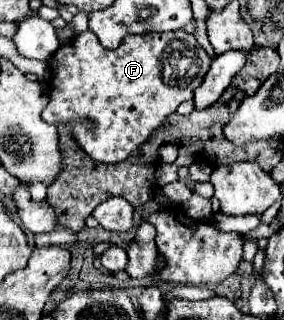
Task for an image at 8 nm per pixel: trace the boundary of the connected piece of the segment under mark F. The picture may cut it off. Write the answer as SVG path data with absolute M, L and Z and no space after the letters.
M86 30L74 36L66 46L54 54L54 70L50 84L50 102L42 112L42 118L50 124L68 122L72 126L72 136L80 148L96 162L114 164L126 160L142 142L170 116L176 108L194 98L196 86L204 80L210 68L210 58L204 48L196 42L192 34L184 30L174 32L154 32L126 36L116 50L106 50L94 32Z

